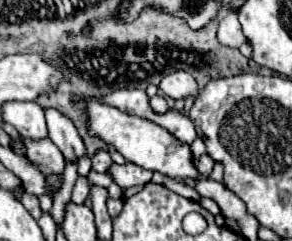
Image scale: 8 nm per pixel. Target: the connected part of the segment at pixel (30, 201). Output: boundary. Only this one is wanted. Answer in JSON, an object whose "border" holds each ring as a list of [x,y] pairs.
{"border":[[[23,192],[21,194],[21,202],[23,202],[23,206],[31,212],[31,216],[35,218],[35,220],[39,220],[41,218],[41,208],[39,208],[39,200],[37,200],[37,196],[33,196],[33,194],[27,194],[27,192]]]}

